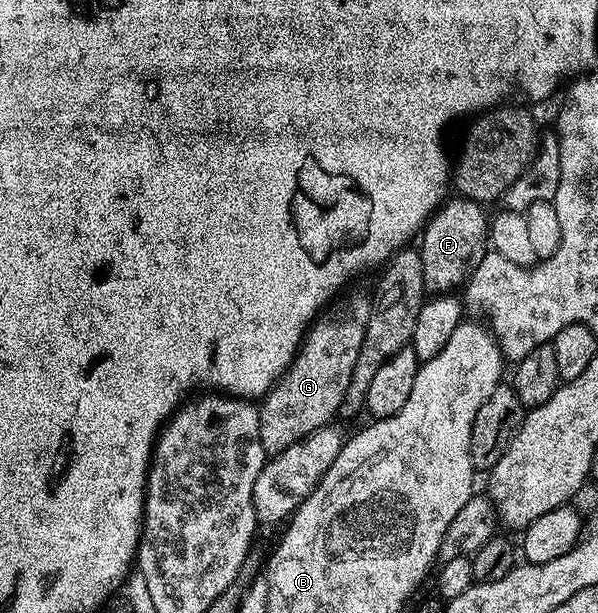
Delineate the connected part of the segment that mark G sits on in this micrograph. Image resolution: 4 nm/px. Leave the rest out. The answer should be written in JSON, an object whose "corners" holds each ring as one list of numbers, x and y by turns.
{"corners":[[347,293,337,296,313,320,304,340,300,342,295,359,288,362,288,370,259,402,258,435,265,454,286,451,286,447,298,443,323,425,333,424,339,414,366,336,367,320,370,319,374,302,371,296,368,298,364,293]]}

